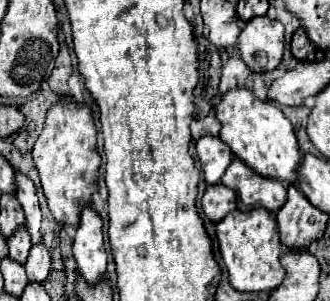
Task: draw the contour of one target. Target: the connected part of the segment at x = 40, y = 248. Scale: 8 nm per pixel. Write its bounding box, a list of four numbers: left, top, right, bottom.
[25,242,51,282]

